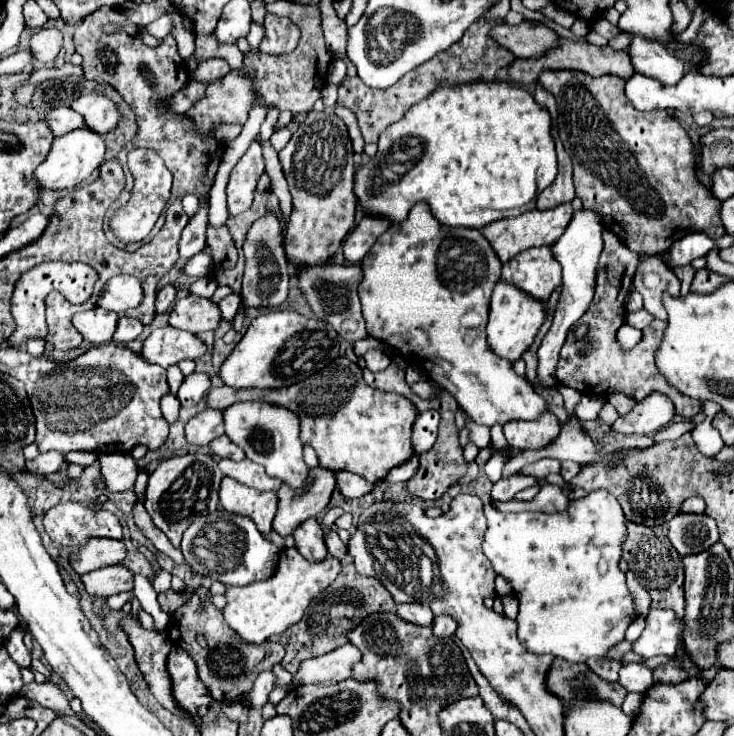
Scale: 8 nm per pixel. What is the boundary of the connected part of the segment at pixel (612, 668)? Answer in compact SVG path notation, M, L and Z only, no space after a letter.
M590 658L588 662L586 662L588 666L590 666L590 670L594 672L594 674L598 674L600 678L604 678L606 682L616 682L618 680L618 670L620 670L620 662L614 662L614 660L610 660L610 658Z

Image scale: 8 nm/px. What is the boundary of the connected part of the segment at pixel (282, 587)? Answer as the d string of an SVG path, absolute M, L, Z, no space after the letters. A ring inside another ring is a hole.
M296 548L282 550L278 570L272 578L264 582L250 582L248 586L230 586L226 590L226 606L222 608L222 616L228 622L228 626L250 644L262 644L270 636L282 634L286 628L296 624L306 608L310 606L310 600L322 592L340 572L340 562L336 558L326 558L324 562L308 562L304 560Z

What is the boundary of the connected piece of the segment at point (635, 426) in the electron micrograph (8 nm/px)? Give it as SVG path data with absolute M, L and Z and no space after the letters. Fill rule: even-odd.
M650 394L636 408L618 418L612 424L612 430L618 434L650 434L666 428L674 418L674 404L664 394Z

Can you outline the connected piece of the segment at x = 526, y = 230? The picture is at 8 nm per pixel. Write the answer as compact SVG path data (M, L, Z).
M560 204L552 210L542 210L542 212L532 210L532 212L526 212L522 216L516 216L516 218L492 222L490 226L484 226L480 232L490 242L496 256L500 258L500 262L508 262L508 258L512 258L512 256L516 256L528 248L552 246L556 242L556 238L560 238L560 234L564 234L564 226L568 226L570 218L572 218L572 206Z

